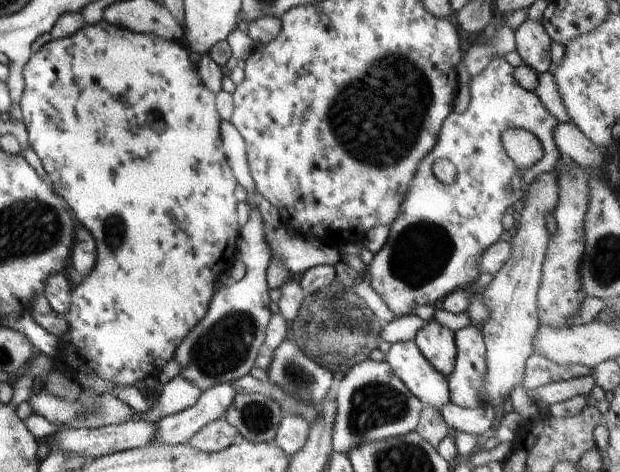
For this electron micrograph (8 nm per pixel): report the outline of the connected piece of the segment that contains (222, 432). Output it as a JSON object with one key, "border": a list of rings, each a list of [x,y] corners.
{"border":[[[226,419],[215,420],[204,425],[192,438],[189,444],[196,450],[205,453],[223,451],[239,444],[244,437],[227,423]]]}

